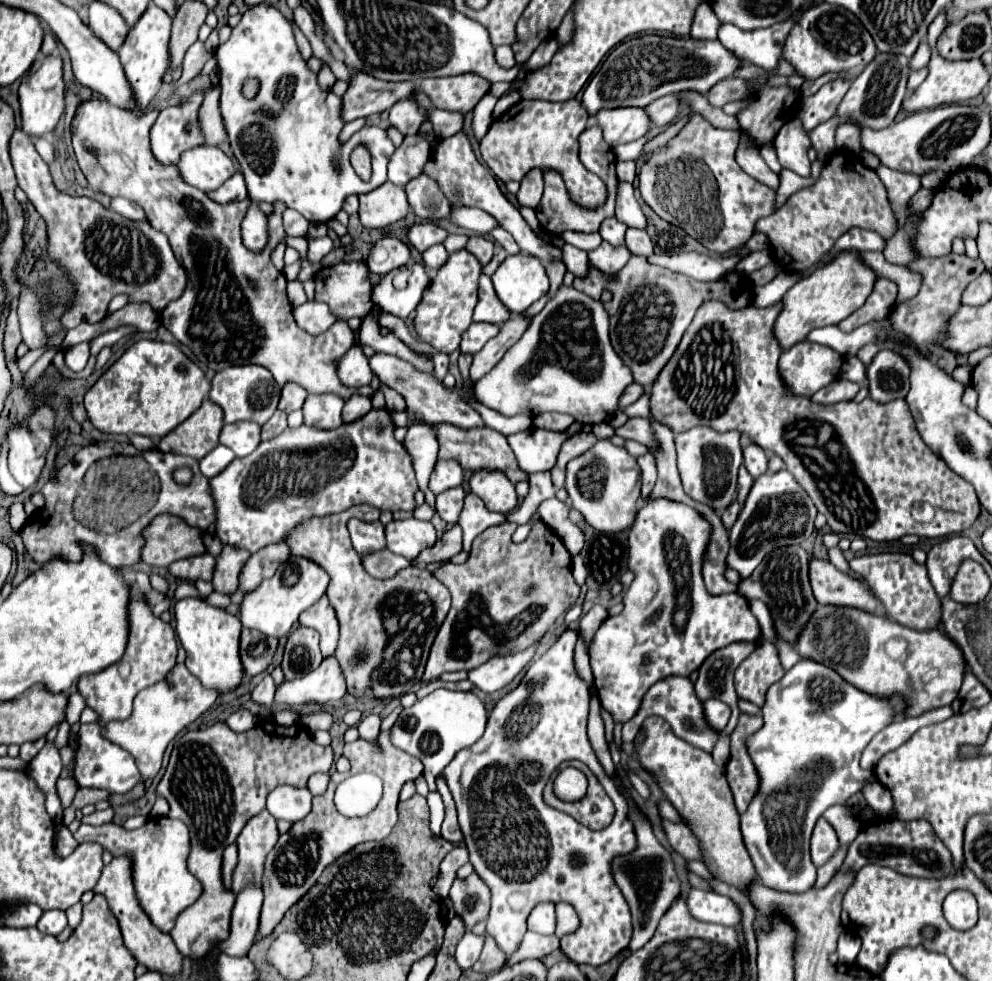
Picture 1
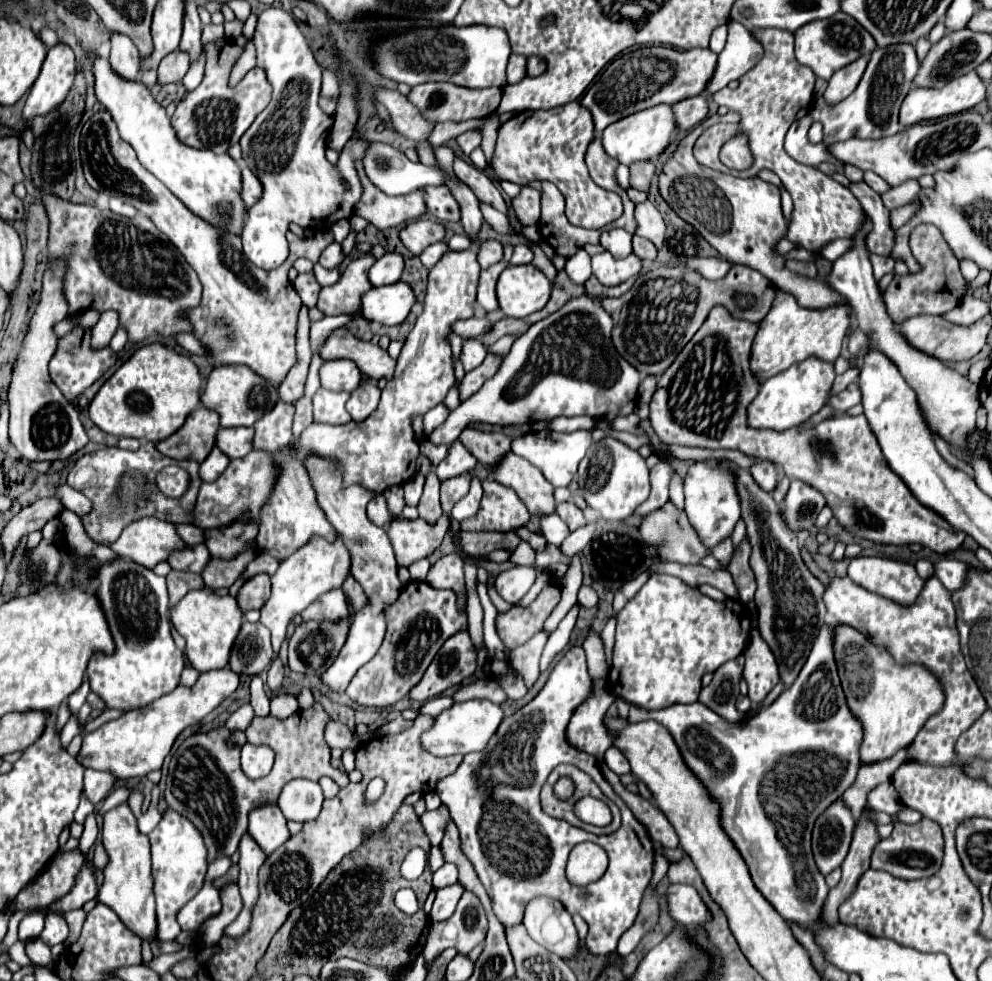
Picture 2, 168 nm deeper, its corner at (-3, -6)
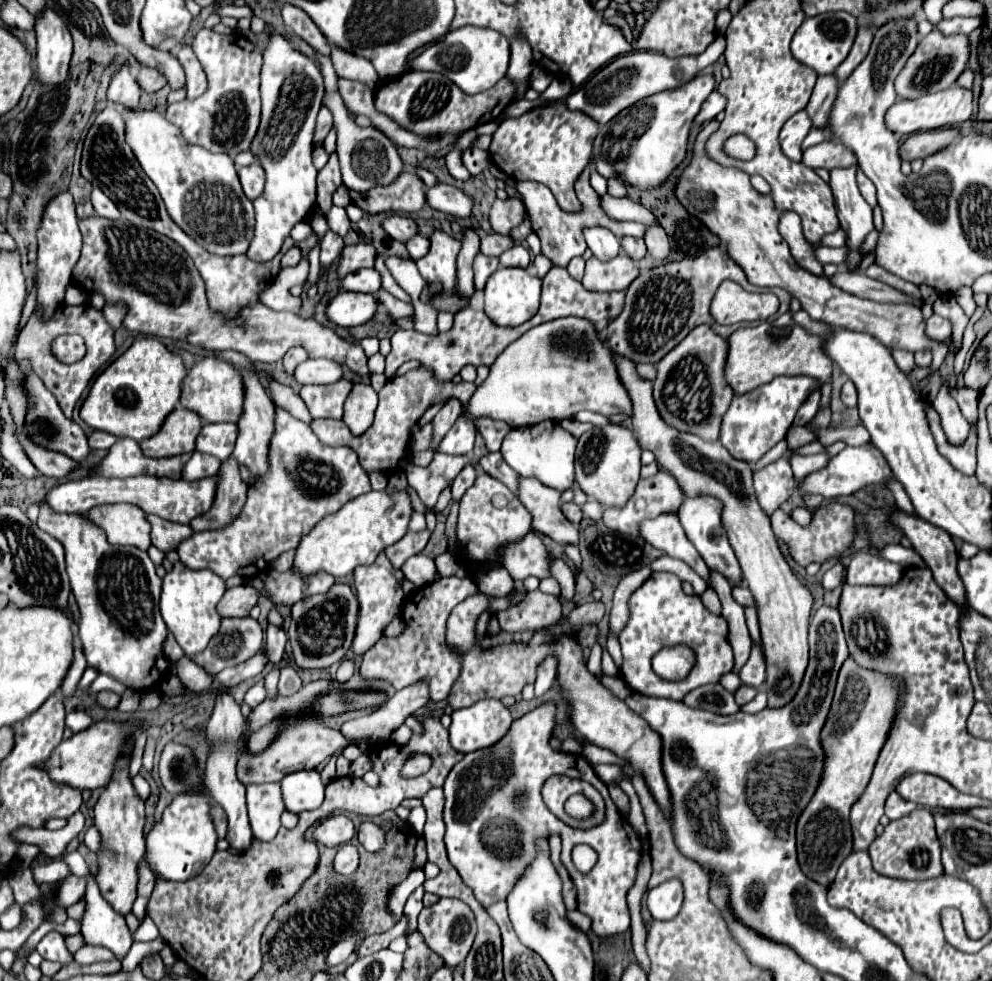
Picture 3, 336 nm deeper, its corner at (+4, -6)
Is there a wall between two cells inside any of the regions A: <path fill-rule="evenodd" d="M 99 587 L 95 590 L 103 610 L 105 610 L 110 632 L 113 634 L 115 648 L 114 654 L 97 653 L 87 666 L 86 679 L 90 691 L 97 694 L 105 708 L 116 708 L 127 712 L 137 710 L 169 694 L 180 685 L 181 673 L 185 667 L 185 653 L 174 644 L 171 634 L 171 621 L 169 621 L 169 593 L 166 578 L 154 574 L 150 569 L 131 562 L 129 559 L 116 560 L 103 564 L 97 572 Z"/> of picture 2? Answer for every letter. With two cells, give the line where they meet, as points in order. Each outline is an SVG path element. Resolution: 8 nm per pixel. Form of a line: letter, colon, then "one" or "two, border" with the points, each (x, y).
A: one

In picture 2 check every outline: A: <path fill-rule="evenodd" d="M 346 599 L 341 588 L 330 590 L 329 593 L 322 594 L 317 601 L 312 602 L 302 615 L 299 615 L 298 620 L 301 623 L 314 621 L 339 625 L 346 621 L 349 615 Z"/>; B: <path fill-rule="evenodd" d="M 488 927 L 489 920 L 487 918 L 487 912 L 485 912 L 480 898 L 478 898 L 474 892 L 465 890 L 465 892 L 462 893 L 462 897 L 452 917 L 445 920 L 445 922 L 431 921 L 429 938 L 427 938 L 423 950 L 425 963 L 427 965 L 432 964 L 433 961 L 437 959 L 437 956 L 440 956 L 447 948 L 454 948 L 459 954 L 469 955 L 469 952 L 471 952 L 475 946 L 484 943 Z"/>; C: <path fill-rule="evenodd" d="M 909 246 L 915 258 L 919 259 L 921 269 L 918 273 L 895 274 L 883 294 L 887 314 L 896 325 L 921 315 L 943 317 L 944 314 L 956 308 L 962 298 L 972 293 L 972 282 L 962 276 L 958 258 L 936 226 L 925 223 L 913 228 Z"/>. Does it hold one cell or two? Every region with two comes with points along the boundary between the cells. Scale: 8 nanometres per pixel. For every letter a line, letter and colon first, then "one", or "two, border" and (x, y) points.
A: one
B: one
C: one

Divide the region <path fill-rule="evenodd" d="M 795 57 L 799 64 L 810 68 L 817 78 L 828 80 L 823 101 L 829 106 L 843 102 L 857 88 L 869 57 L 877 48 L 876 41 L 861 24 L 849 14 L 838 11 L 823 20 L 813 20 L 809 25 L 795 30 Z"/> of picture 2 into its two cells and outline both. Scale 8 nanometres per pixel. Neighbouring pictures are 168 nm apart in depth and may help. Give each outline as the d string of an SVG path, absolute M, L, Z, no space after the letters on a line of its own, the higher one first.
M838 11L823 20L813 20L809 25L795 30L795 57L799 64L810 68L817 78L830 81L837 70L852 64L858 58L869 59L877 48L876 41L861 24L851 18L849 14Z
M866 57L858 58L848 66L844 66L841 70L837 70L828 82L823 96L823 101L829 106L834 106L843 102L846 97L850 96L855 88L857 88L863 71L866 70L869 59Z

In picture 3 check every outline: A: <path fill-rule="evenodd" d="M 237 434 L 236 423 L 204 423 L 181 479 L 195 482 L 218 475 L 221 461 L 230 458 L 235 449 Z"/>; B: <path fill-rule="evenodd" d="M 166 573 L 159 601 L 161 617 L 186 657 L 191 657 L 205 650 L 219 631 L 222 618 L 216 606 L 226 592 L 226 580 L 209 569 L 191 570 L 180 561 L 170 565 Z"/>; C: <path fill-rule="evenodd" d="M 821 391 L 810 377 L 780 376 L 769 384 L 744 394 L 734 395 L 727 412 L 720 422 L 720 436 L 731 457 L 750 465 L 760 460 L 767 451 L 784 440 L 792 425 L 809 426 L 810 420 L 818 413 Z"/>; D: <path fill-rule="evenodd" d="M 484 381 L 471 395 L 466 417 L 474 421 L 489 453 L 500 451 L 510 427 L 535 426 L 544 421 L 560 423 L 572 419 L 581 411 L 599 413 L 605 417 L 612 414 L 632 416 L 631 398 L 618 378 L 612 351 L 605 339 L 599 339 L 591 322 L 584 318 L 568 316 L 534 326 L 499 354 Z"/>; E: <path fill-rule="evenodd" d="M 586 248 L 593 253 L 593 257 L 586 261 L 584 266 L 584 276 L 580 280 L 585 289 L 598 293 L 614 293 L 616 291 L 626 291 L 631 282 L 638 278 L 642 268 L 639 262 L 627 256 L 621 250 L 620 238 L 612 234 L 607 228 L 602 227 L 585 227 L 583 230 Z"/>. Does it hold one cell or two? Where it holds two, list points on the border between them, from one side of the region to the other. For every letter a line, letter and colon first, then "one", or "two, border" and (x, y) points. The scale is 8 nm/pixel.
A: two, border (195, 451), (198, 450), (214, 455), (220, 461)
B: one
C: two, border (816, 390), (799, 406), (793, 420), (794, 424)
D: two, border (473, 420), (476, 417), (488, 416), (496, 420), (502, 420), (509, 427)
E: two, border (621, 250), (611, 259), (602, 260), (593, 257)

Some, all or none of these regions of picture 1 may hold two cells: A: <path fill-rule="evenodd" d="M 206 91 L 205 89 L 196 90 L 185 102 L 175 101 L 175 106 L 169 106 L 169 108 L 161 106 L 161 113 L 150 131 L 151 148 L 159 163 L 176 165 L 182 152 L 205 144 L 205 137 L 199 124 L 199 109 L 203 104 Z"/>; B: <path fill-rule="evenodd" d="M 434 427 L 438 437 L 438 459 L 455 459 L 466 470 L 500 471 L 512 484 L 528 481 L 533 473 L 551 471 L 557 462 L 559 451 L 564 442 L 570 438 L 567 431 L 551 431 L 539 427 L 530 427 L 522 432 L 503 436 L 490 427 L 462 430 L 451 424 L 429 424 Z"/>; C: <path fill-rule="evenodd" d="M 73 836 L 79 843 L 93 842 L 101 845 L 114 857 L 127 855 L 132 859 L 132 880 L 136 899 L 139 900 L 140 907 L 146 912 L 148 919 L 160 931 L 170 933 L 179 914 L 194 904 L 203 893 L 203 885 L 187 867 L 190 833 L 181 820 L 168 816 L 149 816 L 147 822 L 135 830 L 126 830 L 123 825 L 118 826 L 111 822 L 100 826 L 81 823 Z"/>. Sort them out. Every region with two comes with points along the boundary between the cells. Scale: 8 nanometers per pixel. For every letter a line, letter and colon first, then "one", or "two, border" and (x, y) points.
A: one
B: two, border (506, 437), (506, 442), (514, 454), (516, 462), (529, 475)
C: one

